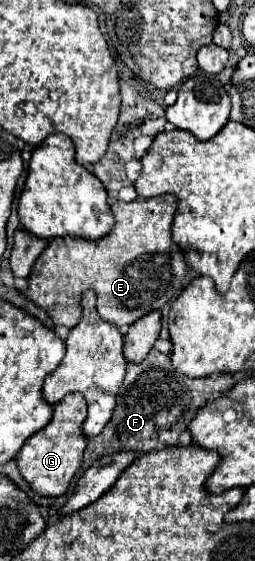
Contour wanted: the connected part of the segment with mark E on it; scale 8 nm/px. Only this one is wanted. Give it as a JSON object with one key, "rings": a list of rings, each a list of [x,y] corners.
{"rings":[[[162,195],[130,203],[116,201],[112,211],[116,223],[100,241],[52,239],[36,259],[28,277],[28,289],[22,295],[44,309],[54,325],[72,329],[78,323],[80,295],[86,289],[96,291],[98,315],[118,329],[132,325],[146,313],[162,309],[172,297],[180,295],[186,263],[170,235],[176,197]]]}

